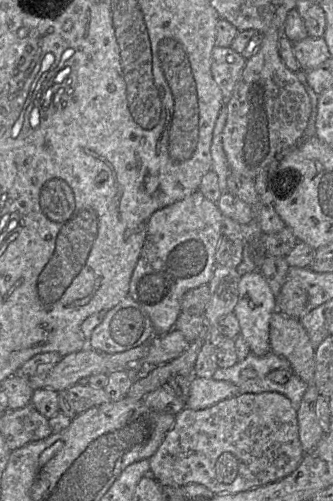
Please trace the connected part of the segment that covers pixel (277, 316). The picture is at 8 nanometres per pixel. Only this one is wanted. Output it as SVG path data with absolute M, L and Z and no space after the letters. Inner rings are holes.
M276 310L270 319L269 341L271 351L290 362L293 374L313 384L315 349L299 319Z

